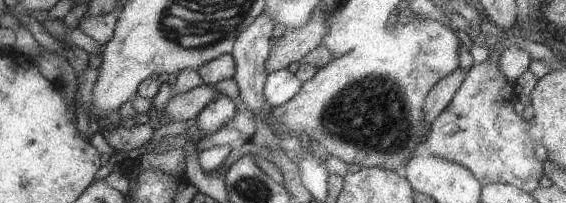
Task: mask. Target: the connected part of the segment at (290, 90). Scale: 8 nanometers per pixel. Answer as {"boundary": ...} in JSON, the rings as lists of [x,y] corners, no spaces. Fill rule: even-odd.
{"boundary":[[[289,69],[269,73],[264,82],[265,100],[271,107],[291,100],[301,90],[302,82]]]}

